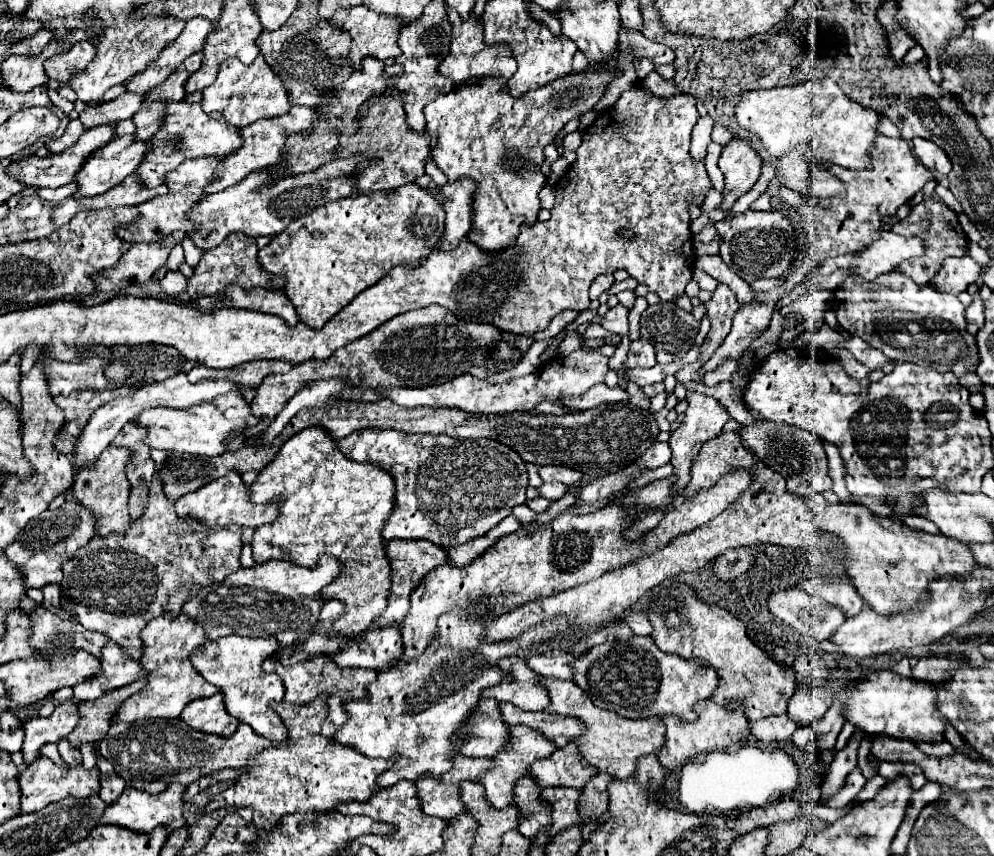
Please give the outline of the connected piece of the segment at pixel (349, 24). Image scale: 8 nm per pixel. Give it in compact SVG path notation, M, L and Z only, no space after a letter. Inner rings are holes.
M359 4L355 8L335 12L327 22L351 36L351 48L349 48L347 58L355 70L361 70L361 62L367 56L387 62L387 60L393 60L395 56L401 54L397 48L397 36L401 30L401 20L393 20L391 16L377 16L375 12L369 12L363 4Z

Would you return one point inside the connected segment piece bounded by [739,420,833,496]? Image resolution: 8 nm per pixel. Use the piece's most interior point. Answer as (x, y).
(796, 454)

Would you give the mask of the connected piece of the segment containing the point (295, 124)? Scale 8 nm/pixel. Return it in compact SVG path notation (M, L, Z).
M293 106L287 114L279 116L279 118L271 118L271 120L257 120L251 126L245 126L239 130L239 136L243 140L241 148L237 148L235 152L231 152L229 156L225 156L215 172L213 178L209 180L209 184L203 188L203 192L213 194L219 190L225 190L227 186L233 186L237 182L241 182L249 172L259 172L263 168L269 168L269 164L273 164L273 160L277 160L277 156L281 156L281 148L285 146L285 140L291 132L303 132L313 128L313 124L321 120L321 116L317 116L317 112L309 106Z

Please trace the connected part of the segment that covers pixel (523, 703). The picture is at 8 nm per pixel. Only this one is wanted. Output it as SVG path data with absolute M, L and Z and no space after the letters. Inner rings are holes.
M503 658L499 660L499 668L503 674L503 680L491 688L485 688L481 692L481 698L495 698L499 702L511 702L517 708L523 710L543 710L545 704L549 704L549 698L545 696L545 690L537 684L537 674L527 668L525 658Z

